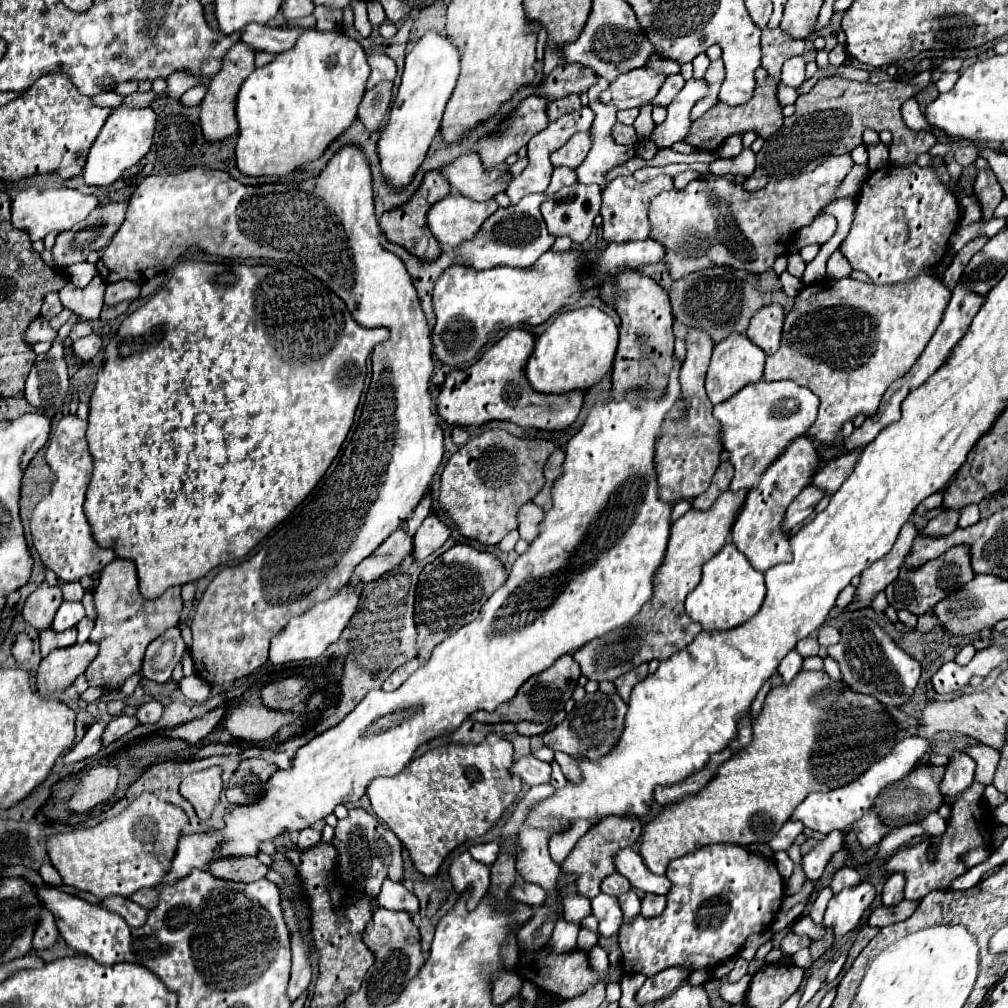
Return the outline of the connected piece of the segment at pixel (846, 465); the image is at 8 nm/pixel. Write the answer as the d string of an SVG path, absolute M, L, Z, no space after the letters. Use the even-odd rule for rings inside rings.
M862 449L850 451L850 453L838 457L834 461L830 461L826 467L822 467L822 469L816 471L816 475L812 477L812 483L814 483L814 487L826 491L826 497L815 507L816 513L820 513L820 511L826 509L830 495L834 495L834 491L840 489L842 481L846 481L846 477L852 473L852 469L854 469L860 453L862 453Z

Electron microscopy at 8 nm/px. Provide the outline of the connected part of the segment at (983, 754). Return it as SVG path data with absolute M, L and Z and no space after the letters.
M982 743L966 747L964 753L970 755L976 761L976 781L982 783L984 787L988 787L992 783L996 767L998 767L998 755L1000 753L996 749L992 749L992 747L982 745Z

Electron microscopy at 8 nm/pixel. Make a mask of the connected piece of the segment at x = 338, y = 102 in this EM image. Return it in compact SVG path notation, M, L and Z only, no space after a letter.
M306 29L296 47L278 53L272 63L256 69L240 87L236 99L236 117L240 123L236 145L236 167L250 177L276 175L286 177L302 165L316 161L328 145L338 139L356 119L358 105L366 91L370 67L366 53L354 39L344 33L322 33L318 29Z

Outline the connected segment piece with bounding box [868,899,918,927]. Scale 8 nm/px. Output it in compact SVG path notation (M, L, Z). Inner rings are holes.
M906 899L902 903L898 903L898 905L894 905L894 907L884 907L882 905L882 907L878 907L878 909L872 911L868 923L872 927L894 925L894 923L900 923L900 921L908 919L916 911L916 907L918 907L918 901L906 901Z

